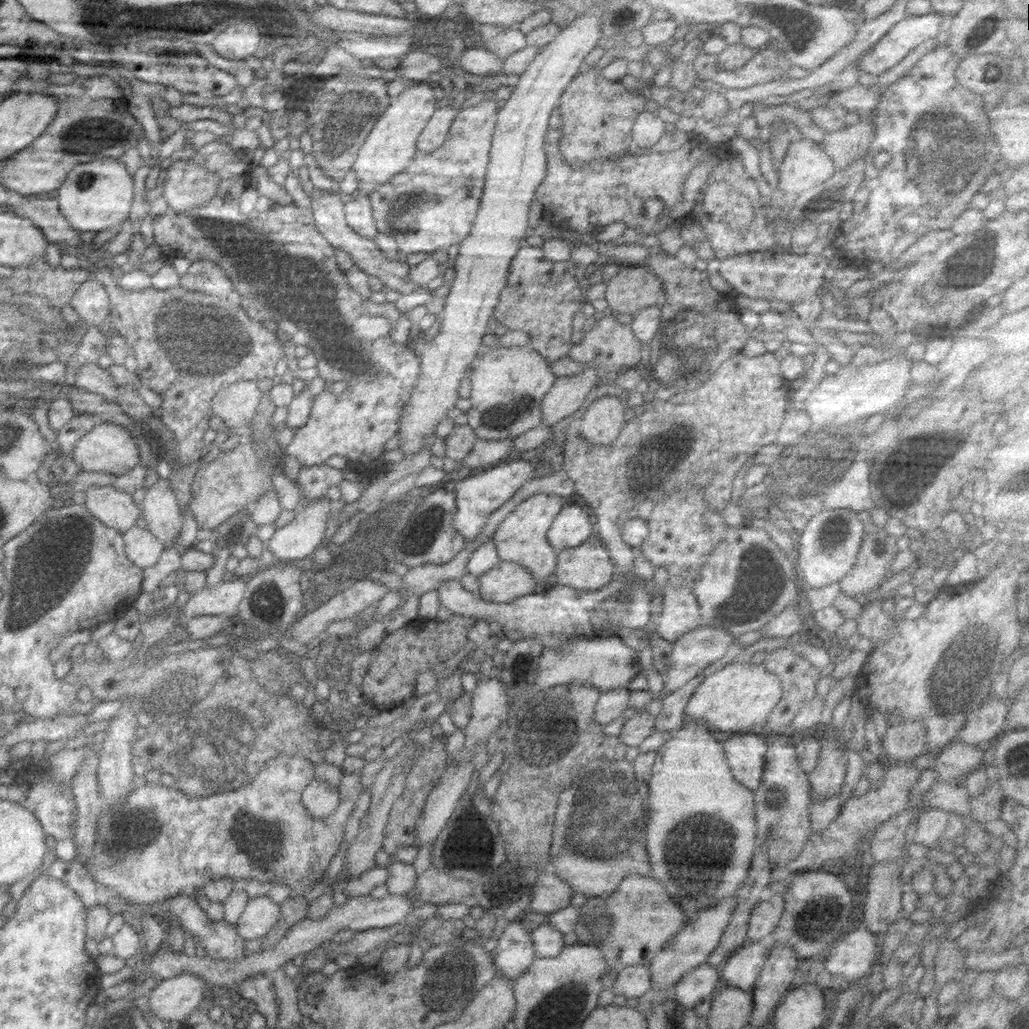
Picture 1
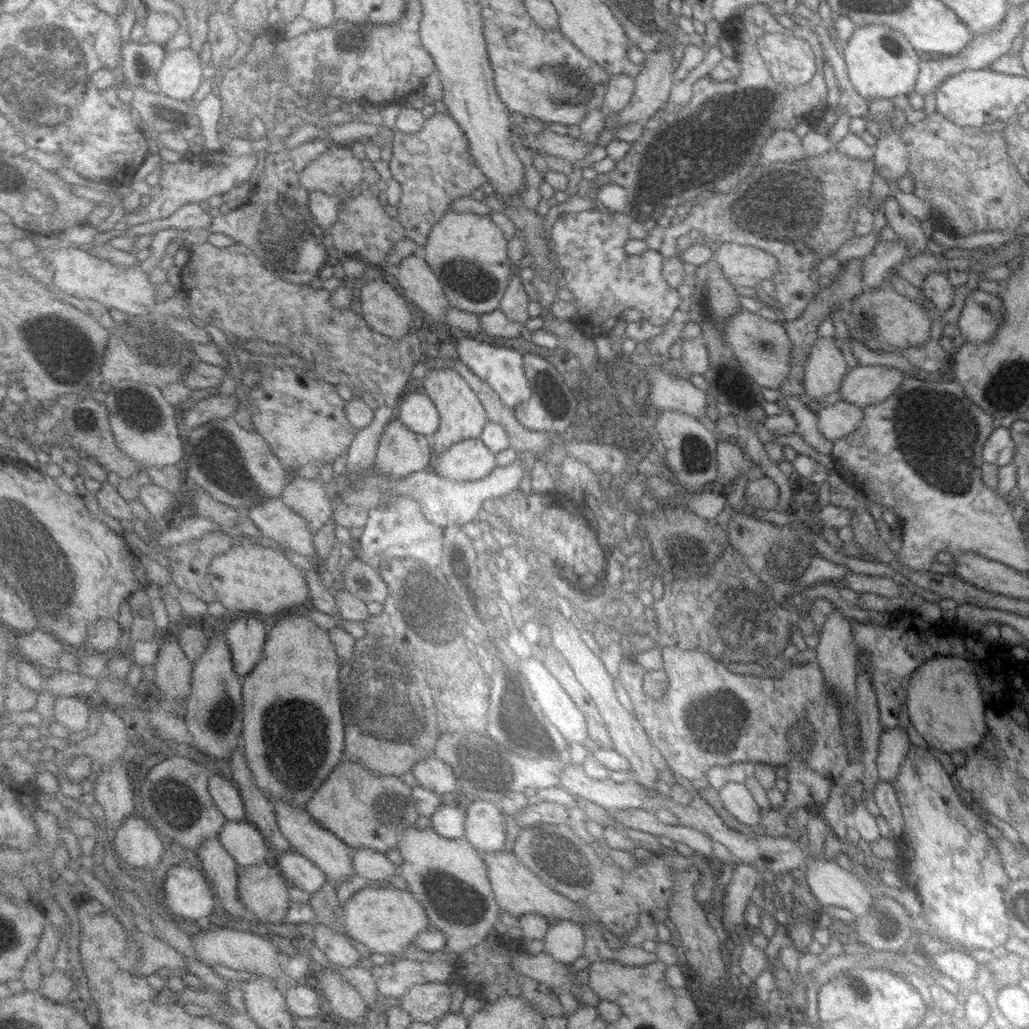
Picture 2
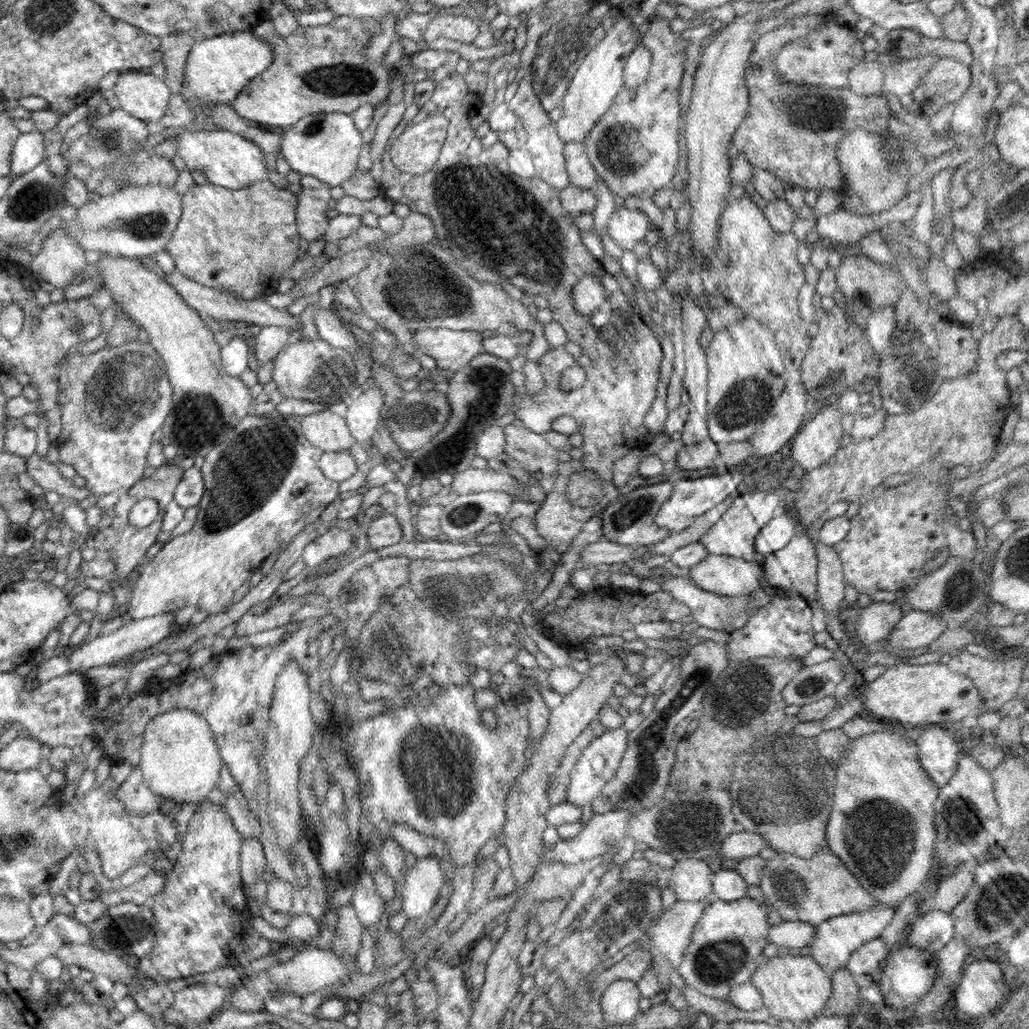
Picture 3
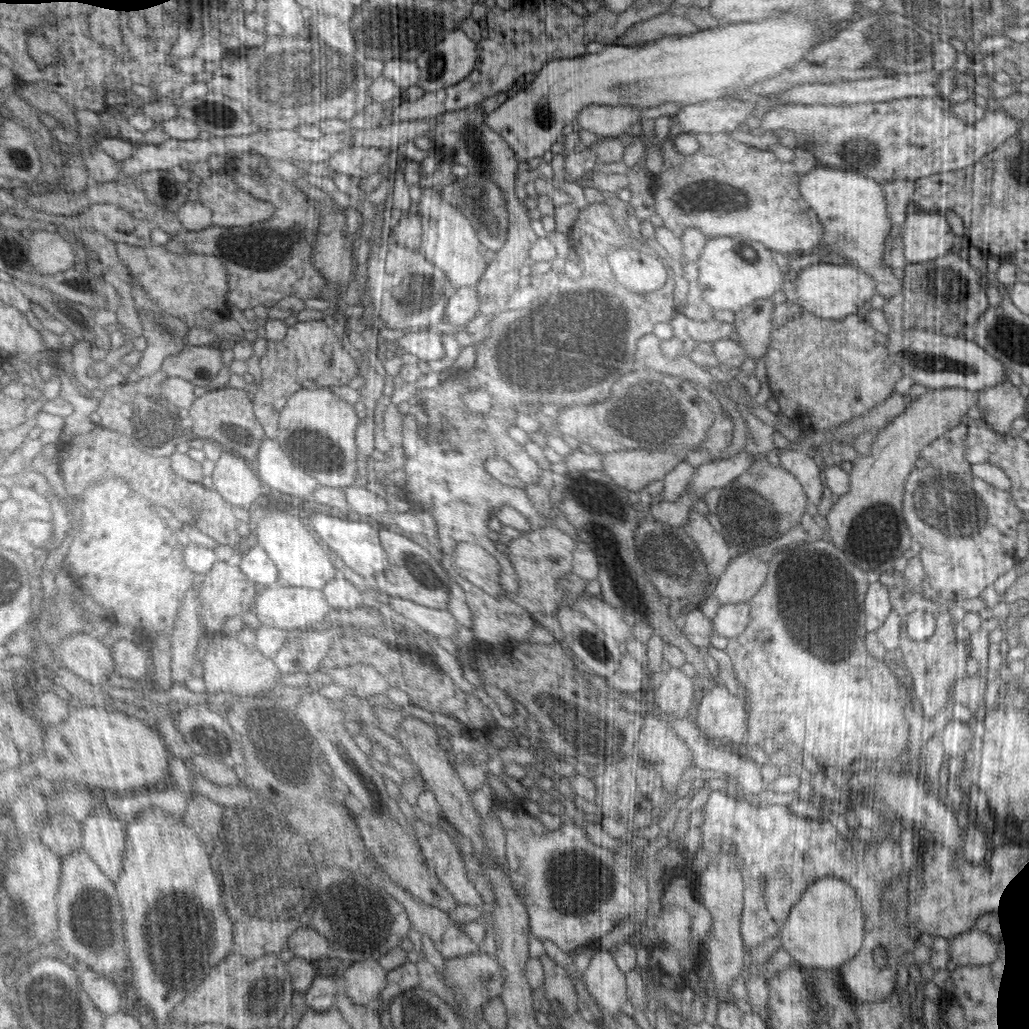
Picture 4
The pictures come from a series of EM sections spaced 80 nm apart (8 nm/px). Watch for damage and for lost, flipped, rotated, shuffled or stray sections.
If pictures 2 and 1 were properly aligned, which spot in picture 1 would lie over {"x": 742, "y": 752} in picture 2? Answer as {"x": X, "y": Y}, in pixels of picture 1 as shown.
{"x": 238, "y": 870}

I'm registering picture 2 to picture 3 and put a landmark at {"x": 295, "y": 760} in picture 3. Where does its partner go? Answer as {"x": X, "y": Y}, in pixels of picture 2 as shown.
{"x": 837, "y": 710}

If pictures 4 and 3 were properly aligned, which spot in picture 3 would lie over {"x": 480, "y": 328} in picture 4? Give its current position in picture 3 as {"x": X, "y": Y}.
{"x": 566, "y": 201}

